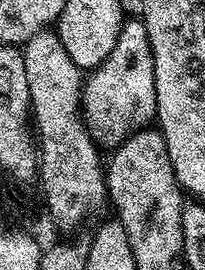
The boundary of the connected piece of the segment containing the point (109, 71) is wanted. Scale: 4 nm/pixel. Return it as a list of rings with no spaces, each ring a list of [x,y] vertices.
[[[125,20],[114,51],[83,78],[80,108],[88,134],[97,146],[108,148],[108,151],[123,145],[131,133],[145,128],[155,118],[154,51],[143,20]]]

